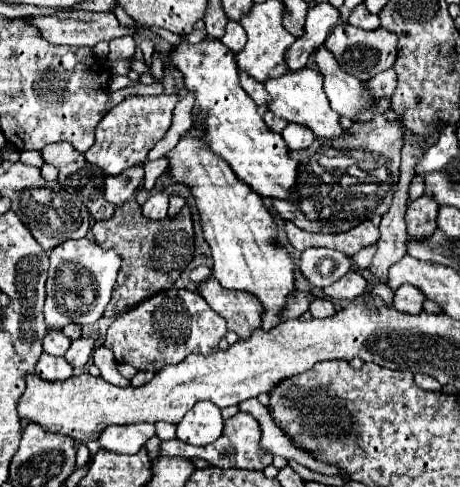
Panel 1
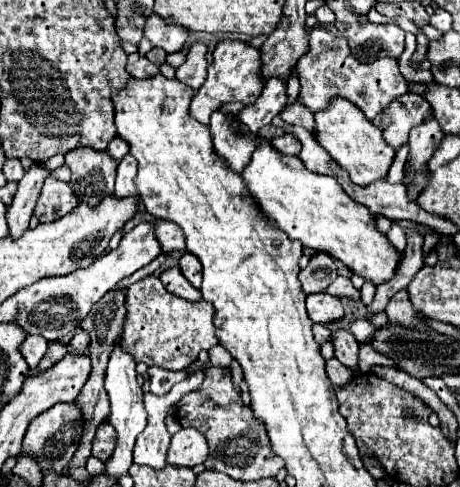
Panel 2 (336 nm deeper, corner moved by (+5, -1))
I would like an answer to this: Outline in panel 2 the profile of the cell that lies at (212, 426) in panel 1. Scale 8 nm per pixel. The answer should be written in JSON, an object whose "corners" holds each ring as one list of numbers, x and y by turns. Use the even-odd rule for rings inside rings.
{"corners":[[181,428,177,434,173,434,167,462,171,466,185,466,193,468,197,464,203,464,209,454,209,444,205,436,199,430,193,428]]}

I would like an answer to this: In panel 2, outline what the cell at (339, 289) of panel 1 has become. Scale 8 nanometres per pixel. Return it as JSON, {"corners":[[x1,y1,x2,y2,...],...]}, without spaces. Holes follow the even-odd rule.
{"corners":[[319,292,307,296,307,314,315,324,331,324,343,318,343,306,337,296]]}

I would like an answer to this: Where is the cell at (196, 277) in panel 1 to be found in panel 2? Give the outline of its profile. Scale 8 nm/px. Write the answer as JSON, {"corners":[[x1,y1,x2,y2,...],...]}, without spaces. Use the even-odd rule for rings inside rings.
{"corners":[[185,252,179,260,179,268,183,272,183,276,195,286,201,288,201,262,197,262,197,258,193,258,193,254]]}

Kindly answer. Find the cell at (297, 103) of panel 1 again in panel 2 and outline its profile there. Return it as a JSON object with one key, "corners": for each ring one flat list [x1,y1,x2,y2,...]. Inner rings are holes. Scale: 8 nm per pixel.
{"corners":[[333,98,329,104,329,110,321,110,321,114,315,114,317,122,317,142,327,150,327,154,349,172,351,182,357,186,369,186,377,180,385,180,387,172,395,160,395,150,383,140,383,132,371,124,357,106,351,102,345,102,343,98]]}

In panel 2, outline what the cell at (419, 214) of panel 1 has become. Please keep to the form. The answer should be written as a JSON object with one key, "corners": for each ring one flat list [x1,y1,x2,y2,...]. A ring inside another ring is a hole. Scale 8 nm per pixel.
{"corners":[[427,118,421,126,415,126,409,132,411,152,407,160,407,176,413,180,413,184,407,188,407,194,413,200,417,200,421,186,425,186,429,178,429,172,425,170,425,162,427,158,433,156,433,152,441,144,441,138,443,138,443,130,435,118]]}

